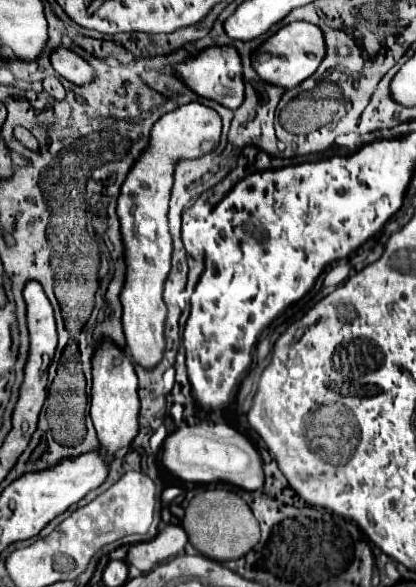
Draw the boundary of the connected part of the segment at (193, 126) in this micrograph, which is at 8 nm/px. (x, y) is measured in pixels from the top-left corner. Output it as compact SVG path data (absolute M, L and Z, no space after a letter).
M199 102L177 106L173 112L161 116L153 130L149 146L143 156L129 170L117 200L117 214L121 220L121 236L127 258L127 280L121 292L123 330L127 338L127 352L133 362L145 370L155 368L165 352L165 318L167 306L163 302L163 284L171 270L171 234L167 228L167 202L173 186L173 164L183 158L199 158L213 152L221 138L221 116Z

